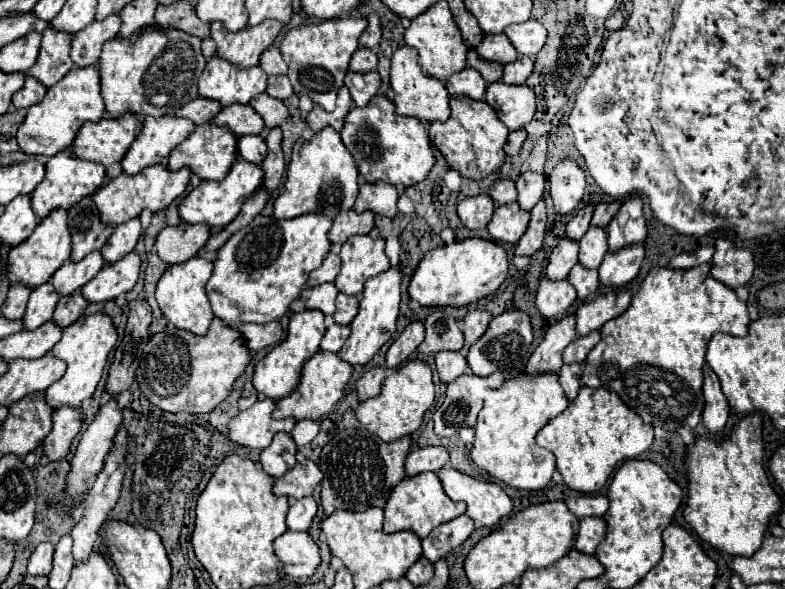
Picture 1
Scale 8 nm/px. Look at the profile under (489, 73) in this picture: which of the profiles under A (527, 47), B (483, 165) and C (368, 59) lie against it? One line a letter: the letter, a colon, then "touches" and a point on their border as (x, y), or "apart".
A: apart
B: apart
C: apart

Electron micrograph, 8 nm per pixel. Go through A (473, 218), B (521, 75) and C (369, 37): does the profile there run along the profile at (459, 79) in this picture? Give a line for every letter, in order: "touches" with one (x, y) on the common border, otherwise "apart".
A: apart
B: apart
C: apart

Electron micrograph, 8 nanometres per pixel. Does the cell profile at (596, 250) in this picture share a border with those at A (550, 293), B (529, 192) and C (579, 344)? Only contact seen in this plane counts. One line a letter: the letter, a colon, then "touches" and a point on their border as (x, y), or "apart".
A: apart
B: apart
C: apart

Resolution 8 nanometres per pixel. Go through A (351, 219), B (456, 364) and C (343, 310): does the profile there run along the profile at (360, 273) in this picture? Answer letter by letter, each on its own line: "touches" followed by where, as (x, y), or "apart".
A: touches (355, 235)
B: apart
C: touches (348, 293)

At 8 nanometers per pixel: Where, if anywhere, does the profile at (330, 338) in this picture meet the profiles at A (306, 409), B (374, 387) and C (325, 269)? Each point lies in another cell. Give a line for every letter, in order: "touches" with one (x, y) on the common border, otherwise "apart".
A: touches (328, 350)
B: apart
C: apart

